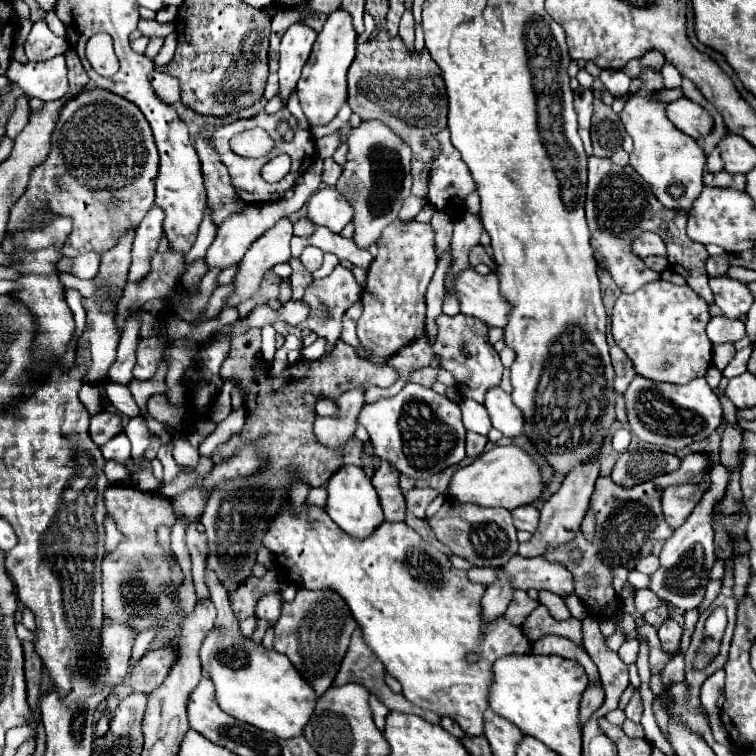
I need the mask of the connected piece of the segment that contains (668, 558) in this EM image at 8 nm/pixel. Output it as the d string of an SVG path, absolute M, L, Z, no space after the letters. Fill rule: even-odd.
M714 463L710 469L710 487L706 489L706 493L702 495L700 503L696 505L696 509L692 511L692 515L686 519L686 523L682 527L678 527L674 531L674 535L664 543L662 553L660 553L660 569L656 571L656 575L652 575L652 583L650 589L666 603L676 605L684 611L690 611L694 607L698 607L704 599L704 591L706 591L706 583L710 579L710 569L716 561L716 553L714 553L714 529L712 529L712 515L714 515L714 505L724 497L730 475L734 473L732 467L724 465L724 463Z

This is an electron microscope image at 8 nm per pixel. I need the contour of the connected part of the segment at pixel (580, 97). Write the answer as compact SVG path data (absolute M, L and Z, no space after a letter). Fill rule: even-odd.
M578 87L576 91L576 97L574 97L574 109L578 113L578 123L580 123L580 137L582 137L582 143L584 143L584 149L588 155L592 155L592 141L590 141L590 119L592 119L592 101L594 101L594 95L592 95L592 89L584 89L584 87Z

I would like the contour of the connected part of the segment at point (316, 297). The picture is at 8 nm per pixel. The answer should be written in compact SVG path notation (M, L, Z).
M336 265L334 271L320 279L320 281L312 281L306 289L306 295L304 295L304 301L312 307L312 313L308 317L308 321L303 321L297 327L300 330L310 329L310 331L316 331L320 337L326 337L328 341L328 349L332 349L332 345L340 339L340 325L342 325L342 315L346 313L348 307L352 307L356 301L360 301L362 297L362 287L356 283L354 275L350 269L342 267L342 265Z

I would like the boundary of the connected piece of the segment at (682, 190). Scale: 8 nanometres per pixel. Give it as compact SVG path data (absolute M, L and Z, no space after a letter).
M642 73L640 79L644 81L642 89L626 103L624 111L620 113L626 133L634 139L630 165L652 185L652 191L656 193L664 207L688 213L704 187L702 173L706 165L706 155L692 137L676 131L676 127L668 121L664 113L664 105L648 101L650 93L664 89L662 75Z

